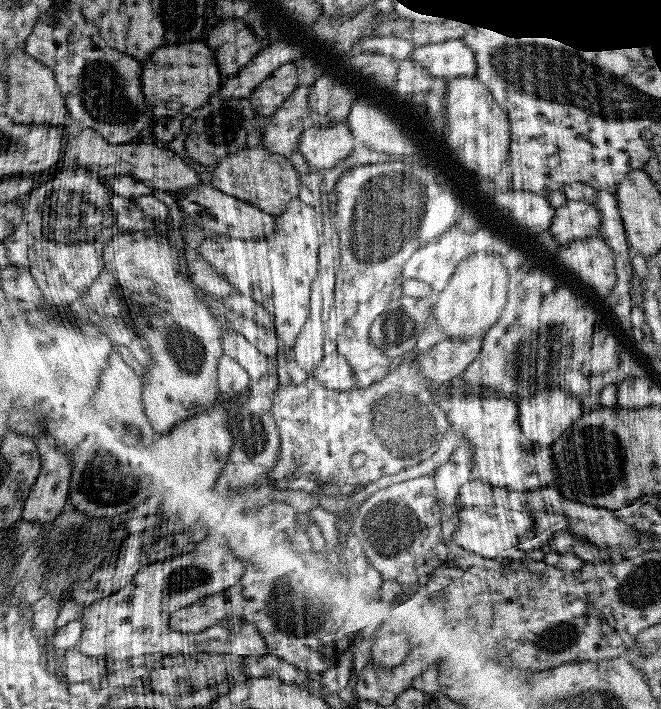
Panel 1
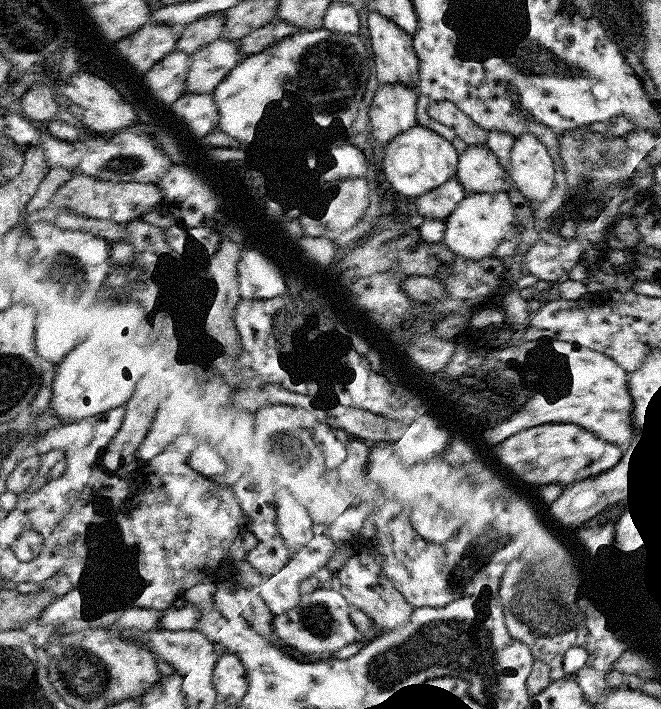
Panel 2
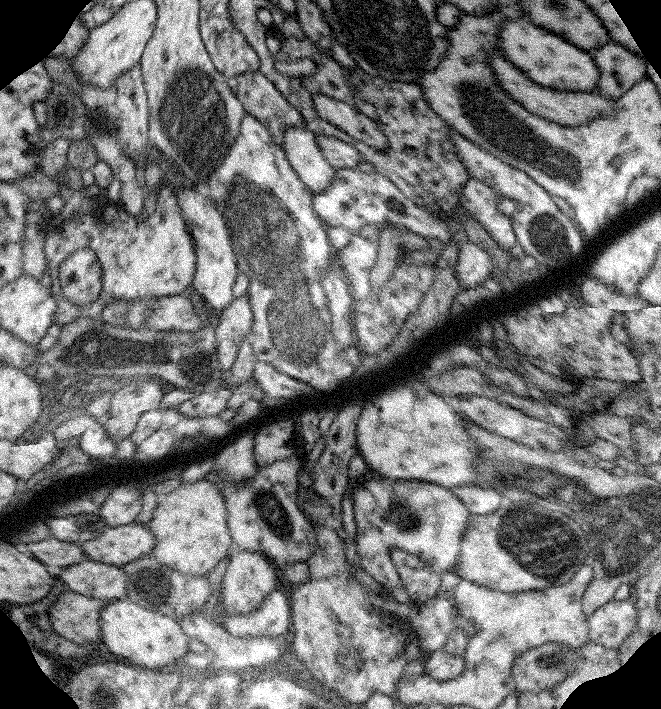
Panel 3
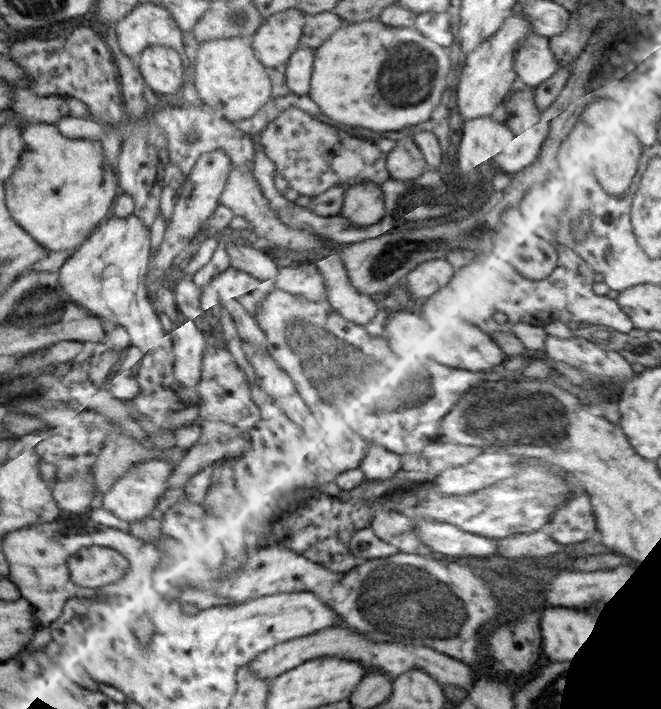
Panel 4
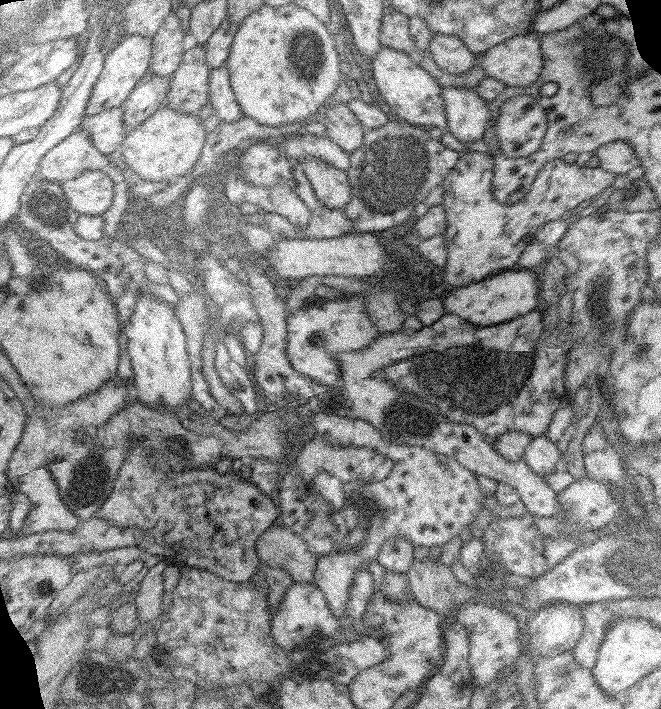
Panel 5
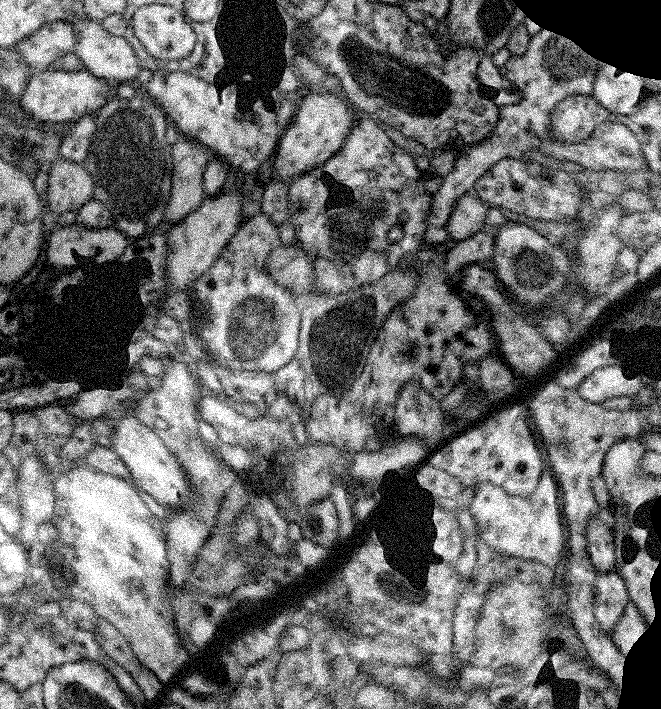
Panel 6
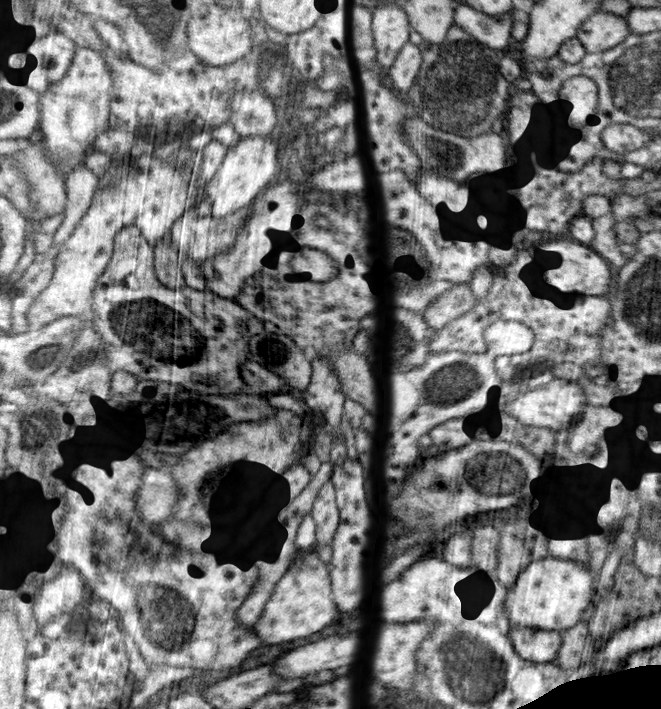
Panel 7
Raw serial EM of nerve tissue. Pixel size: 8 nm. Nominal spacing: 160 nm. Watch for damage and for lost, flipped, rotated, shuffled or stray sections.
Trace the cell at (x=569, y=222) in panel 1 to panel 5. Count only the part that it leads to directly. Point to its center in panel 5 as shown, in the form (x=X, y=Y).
(x=448, y=52)

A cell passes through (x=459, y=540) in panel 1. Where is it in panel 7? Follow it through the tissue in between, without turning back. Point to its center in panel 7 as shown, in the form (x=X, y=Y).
(x=553, y=405)

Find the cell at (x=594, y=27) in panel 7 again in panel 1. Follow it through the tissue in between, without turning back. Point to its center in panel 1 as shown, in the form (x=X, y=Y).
(x=643, y=211)

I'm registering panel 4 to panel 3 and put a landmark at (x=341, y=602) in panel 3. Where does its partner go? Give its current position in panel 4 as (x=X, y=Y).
(x=83, y=100)

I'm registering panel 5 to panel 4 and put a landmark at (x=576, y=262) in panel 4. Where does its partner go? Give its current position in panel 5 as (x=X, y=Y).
(x=545, y=154)

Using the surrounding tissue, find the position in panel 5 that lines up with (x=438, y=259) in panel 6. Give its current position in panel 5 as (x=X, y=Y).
(x=506, y=464)

